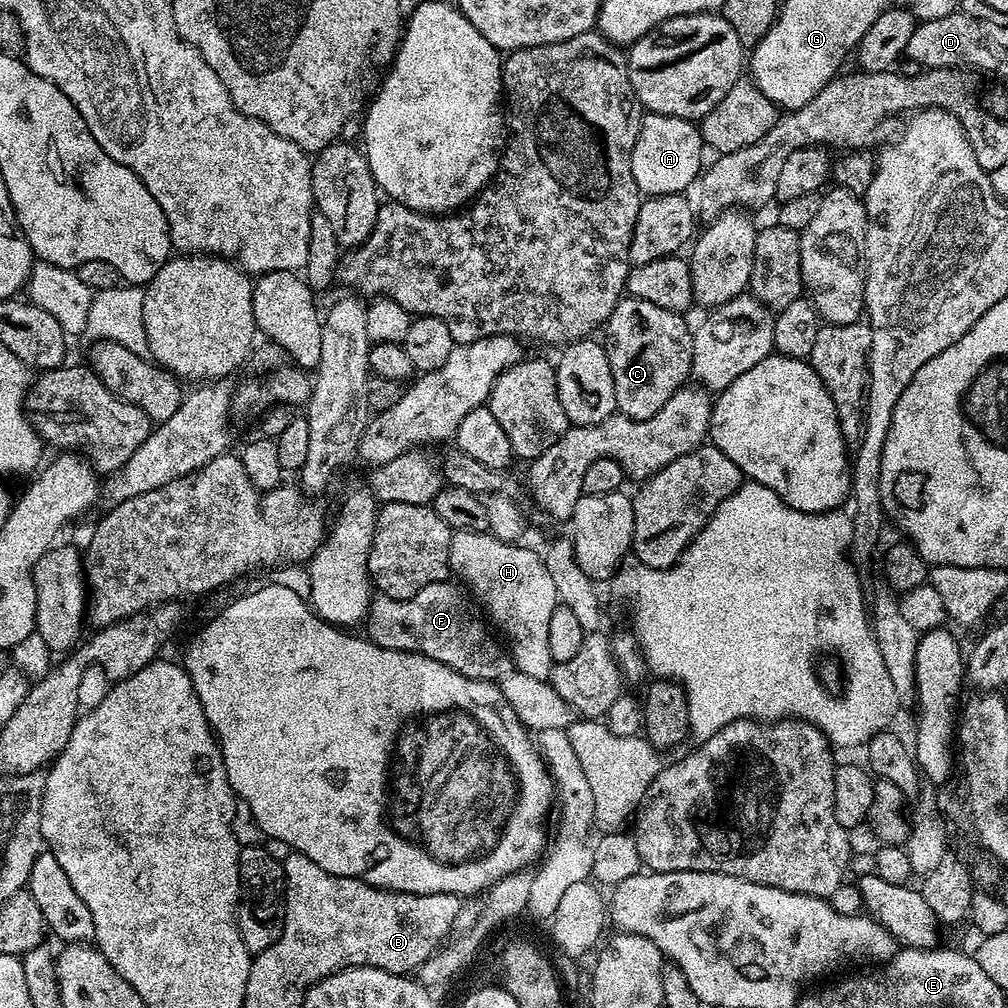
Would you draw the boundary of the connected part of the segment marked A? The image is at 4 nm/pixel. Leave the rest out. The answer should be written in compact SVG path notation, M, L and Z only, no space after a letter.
M648 112L640 121L638 138L632 147L634 182L645 197L683 193L701 175L700 148L700 130L693 121Z

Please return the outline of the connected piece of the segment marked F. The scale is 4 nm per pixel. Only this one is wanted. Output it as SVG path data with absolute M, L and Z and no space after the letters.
M440 580L418 590L418 594L409 600L373 595L366 617L367 639L390 650L420 652L426 658L434 658L458 674L475 680L500 682L513 673L513 659L504 648L500 649L499 642L488 633L489 625L483 620L484 625L472 613L463 591L465 589L459 583Z

